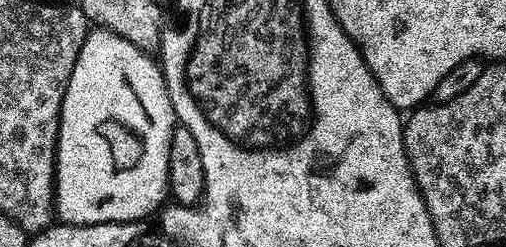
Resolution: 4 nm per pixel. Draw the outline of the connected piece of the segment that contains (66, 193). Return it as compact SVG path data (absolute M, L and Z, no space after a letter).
M90 28L85 34L83 47L77 53L77 62L71 71L71 79L65 85L61 104L61 126L57 129L57 163L55 166L55 217L66 225L100 225L111 221L143 221L158 212L166 204L169 193L169 144L173 138L175 118L173 104L165 86L161 66L153 61L146 50L140 49L110 29Z

